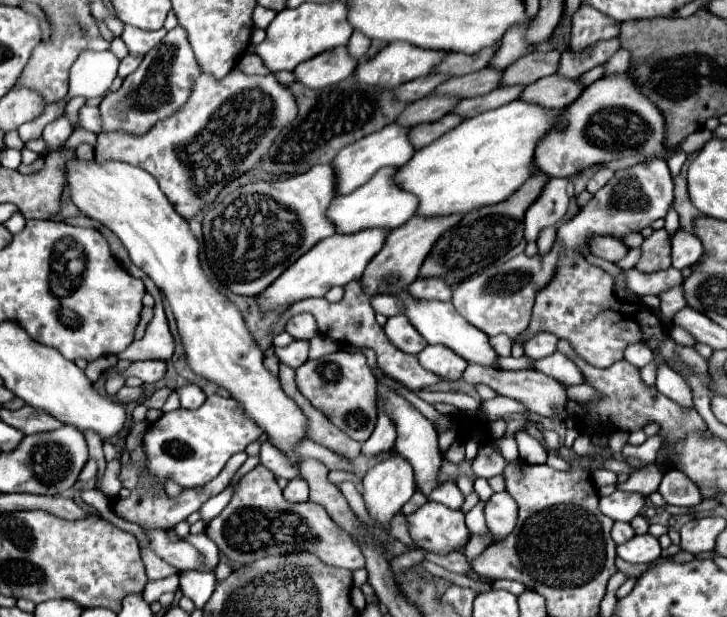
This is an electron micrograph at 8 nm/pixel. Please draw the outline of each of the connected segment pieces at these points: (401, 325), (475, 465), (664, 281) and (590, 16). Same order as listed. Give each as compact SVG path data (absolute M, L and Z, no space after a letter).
M404 315L390 317L388 323L384 325L384 333L388 335L388 339L394 347L398 347L400 351L410 353L410 355L418 355L428 345L424 341L424 337L420 337L420 333L412 327L412 323L406 321Z
M490 443L482 445L478 451L478 457L472 461L472 471L476 477L484 477L490 479L494 475L500 475L506 467L506 459L494 451L494 447Z
M674 267L664 269L664 271L654 271L654 273L642 273L636 269L628 269L624 271L624 281L638 297L660 295L666 289L682 285L682 273L676 271Z
M580 5L580 9L572 17L570 49L582 51L598 41L612 39L618 35L620 35L620 25L612 21L612 17L606 17L588 5Z

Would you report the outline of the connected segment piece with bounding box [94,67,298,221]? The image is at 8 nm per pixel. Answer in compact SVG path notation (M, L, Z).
M236 67L224 79L214 79L212 75L202 73L192 85L190 99L172 117L158 121L144 135L130 135L124 131L102 133L98 135L94 155L96 155L96 163L124 161L148 171L158 181L158 185L162 187L162 193L168 197L174 209L186 221L190 221L202 209L212 205L218 193L230 181L260 167L272 143L282 133L282 129L288 123L292 123L296 113L298 113L298 107L296 107L294 95L288 91L288 87L278 83L278 79L272 73L266 77L254 77L254 75L244 75Z

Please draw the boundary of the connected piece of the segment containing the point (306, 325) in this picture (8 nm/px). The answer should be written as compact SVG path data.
M300 313L294 315L288 323L286 323L286 331L294 337L294 339L312 339L318 335L318 327L316 327L316 319L310 313Z

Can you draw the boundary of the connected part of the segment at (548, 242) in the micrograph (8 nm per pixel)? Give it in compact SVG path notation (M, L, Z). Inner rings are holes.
M548 227L548 231L544 231L544 235L540 235L540 239L538 239L540 255L546 255L548 251L552 251L554 239L556 239L556 227Z

